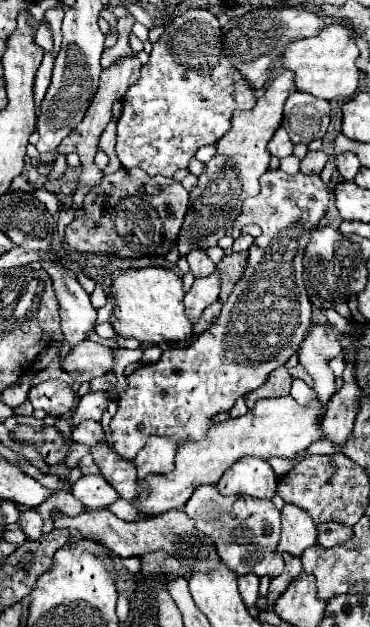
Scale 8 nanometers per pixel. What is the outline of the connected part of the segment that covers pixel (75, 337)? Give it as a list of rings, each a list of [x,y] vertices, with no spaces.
[[[52,260],[52,262],[54,262],[52,270],[46,272],[52,278],[54,292],[58,298],[64,340],[70,346],[76,346],[86,338],[86,332],[92,330],[96,320],[96,310],[90,304],[90,296],[78,284],[76,274],[60,266],[60,260]]]

